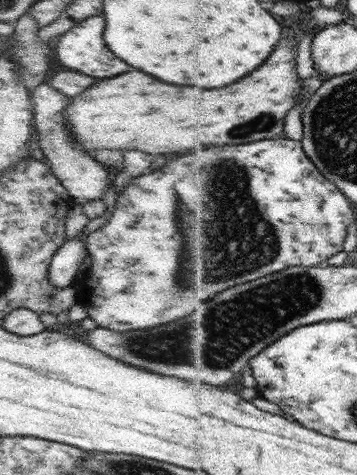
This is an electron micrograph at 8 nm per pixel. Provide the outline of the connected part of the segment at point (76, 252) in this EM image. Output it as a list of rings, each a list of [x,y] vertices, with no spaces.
[[[83,237],[68,239],[51,259],[49,278],[57,288],[67,288],[76,284],[78,271],[82,262],[88,256]]]

